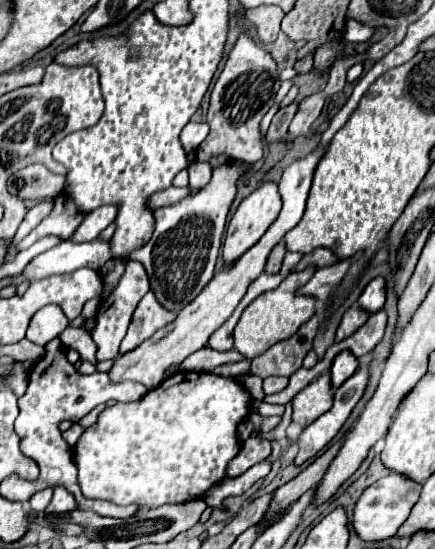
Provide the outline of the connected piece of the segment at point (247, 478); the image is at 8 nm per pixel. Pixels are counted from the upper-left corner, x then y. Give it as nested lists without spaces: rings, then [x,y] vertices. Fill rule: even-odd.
[[[271,441],[273,445],[273,451],[271,451],[271,457],[267,461],[261,461],[257,465],[253,465],[251,469],[247,469],[243,475],[231,479],[231,477],[225,477],[225,481],[221,481],[221,485],[215,485],[213,491],[209,491],[205,495],[205,503],[209,507],[217,507],[225,497],[231,497],[231,495],[241,495],[245,493],[253,483],[257,483],[259,479],[263,479],[269,471],[271,471],[271,465],[273,461],[279,457],[281,453],[281,443],[279,441]]]

